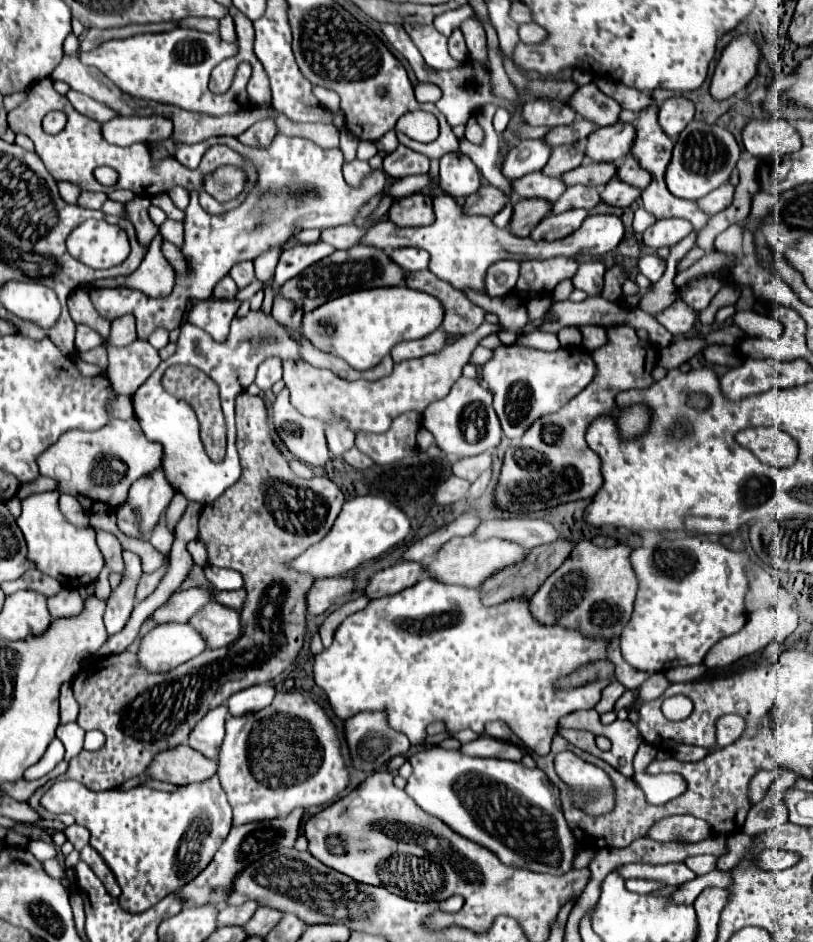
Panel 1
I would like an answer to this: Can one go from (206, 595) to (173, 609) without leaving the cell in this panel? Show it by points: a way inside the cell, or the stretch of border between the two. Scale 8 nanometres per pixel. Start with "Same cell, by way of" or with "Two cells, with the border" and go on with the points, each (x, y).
Same cell, by way of (189, 599)

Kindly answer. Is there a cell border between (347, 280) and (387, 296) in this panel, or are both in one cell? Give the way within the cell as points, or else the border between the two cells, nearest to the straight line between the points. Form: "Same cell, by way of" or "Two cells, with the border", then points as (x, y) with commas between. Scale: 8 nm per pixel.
Two cells, with the border (318, 307), (331, 299), (341, 297), (341, 295), (348, 295), (349, 293), (365, 289), (394, 287), (405, 284)

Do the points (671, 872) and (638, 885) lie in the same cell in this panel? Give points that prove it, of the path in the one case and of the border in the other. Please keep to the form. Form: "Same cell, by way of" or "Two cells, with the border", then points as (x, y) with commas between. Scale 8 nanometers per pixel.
Two cells, with the border (625, 880), (634, 878), (661, 880), (663, 883), (666, 883), (667, 885)

